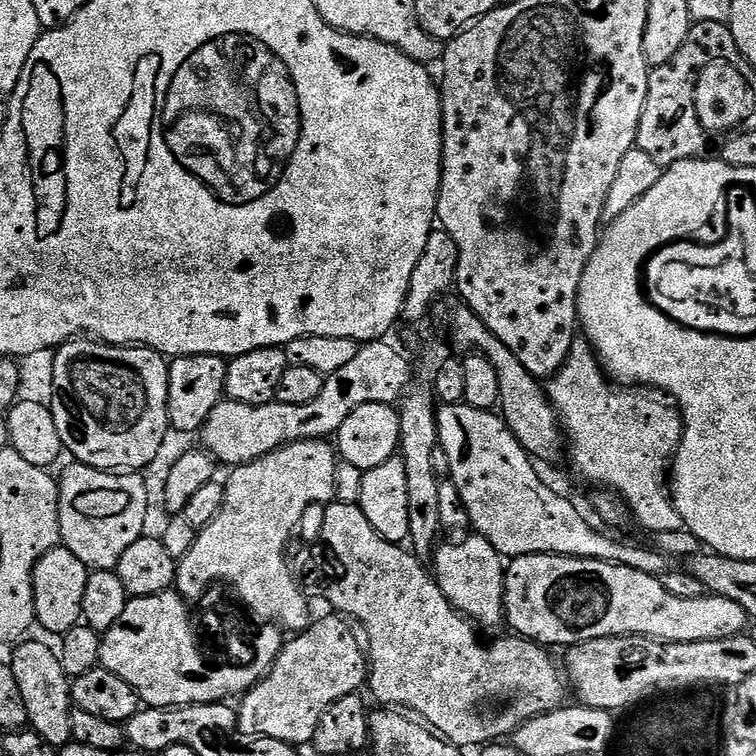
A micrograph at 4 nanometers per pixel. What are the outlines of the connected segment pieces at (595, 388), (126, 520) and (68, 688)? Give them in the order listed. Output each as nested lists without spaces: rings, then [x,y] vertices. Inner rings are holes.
[[[578,338],[572,343],[571,354],[560,371],[547,381],[546,391],[566,433],[567,455],[572,455],[572,464],[582,479],[596,482],[600,478],[605,489],[611,490],[628,505],[633,521],[637,525],[640,523],[645,528],[645,533],[684,527],[678,510],[672,505],[670,488],[666,483],[670,472],[669,461],[660,457],[675,456],[684,433],[684,419],[671,403],[663,404],[662,401],[647,396],[644,393],[647,391],[613,382],[604,371],[592,345],[584,338]]]
[[[75,462],[60,473],[59,522],[63,547],[68,548],[91,571],[113,571],[122,554],[140,539],[146,520],[146,484],[138,472],[104,472]]]
[[[25,639],[11,649],[10,663],[14,670],[14,682],[18,682],[18,690],[22,693],[22,702],[26,702],[26,714],[31,731],[36,732],[46,742],[50,742],[58,750],[73,743],[70,718],[74,711],[72,702],[72,685],[66,670],[62,670],[62,662],[57,649],[40,640]]]

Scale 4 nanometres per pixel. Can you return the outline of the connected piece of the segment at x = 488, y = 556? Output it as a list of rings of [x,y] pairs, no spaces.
[[[468,534],[457,539],[454,544],[441,543],[435,549],[434,561],[436,560],[436,572],[434,568],[434,579],[436,584],[446,594],[446,598],[462,616],[467,616],[473,624],[492,628],[495,624],[503,625],[506,617],[504,615],[504,573],[506,571],[505,557],[500,555],[494,546],[484,536],[479,534]]]

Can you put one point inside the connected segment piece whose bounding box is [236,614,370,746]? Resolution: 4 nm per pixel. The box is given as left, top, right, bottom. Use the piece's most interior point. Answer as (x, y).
(326, 661)

